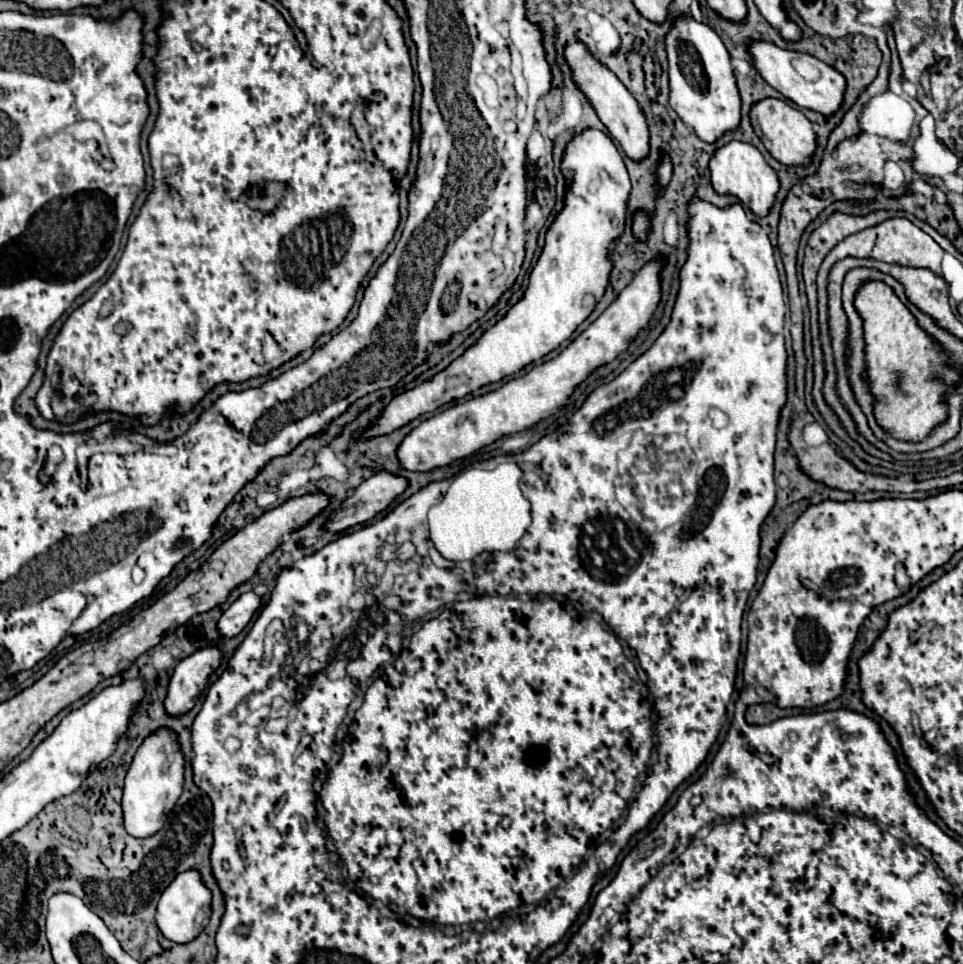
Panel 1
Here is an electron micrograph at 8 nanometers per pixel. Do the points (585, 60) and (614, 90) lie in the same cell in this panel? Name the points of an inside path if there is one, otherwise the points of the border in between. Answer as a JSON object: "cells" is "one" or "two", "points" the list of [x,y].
{"cells":"one","points":[[597,74]]}

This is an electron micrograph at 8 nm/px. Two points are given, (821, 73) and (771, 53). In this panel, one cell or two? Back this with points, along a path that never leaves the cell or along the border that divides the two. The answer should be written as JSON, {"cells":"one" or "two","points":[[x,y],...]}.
{"cells":"one","points":[[824,69],[812,61]]}

